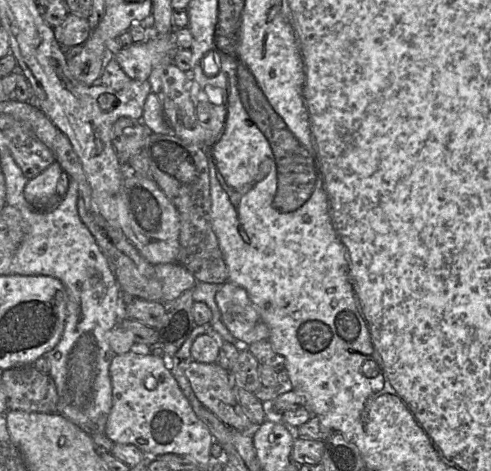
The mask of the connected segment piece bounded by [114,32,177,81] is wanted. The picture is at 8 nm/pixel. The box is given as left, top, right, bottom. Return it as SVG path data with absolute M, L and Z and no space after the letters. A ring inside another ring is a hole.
M151 32L146 40L122 48L114 58L129 78L148 81L154 67L173 63L176 49L172 33Z

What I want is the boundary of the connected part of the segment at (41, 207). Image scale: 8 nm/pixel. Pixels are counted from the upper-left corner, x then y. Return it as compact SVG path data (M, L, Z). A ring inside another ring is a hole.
M54 161L43 172L29 179L24 188L24 196L28 204L38 211L51 211L60 203L57 185L63 170Z

